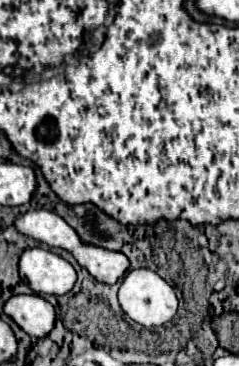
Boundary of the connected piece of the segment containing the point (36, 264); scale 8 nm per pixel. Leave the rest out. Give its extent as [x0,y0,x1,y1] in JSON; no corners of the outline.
[20,249,76,295]

